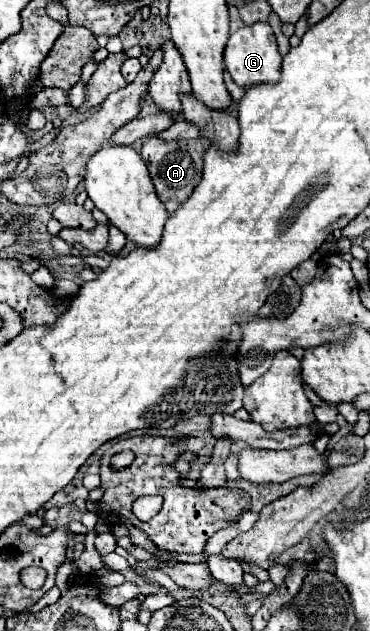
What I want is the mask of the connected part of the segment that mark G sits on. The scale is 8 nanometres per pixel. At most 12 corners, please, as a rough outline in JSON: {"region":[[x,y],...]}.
{"region":[[267,22],[229,36],[225,68],[241,88],[273,84],[281,54]]}

